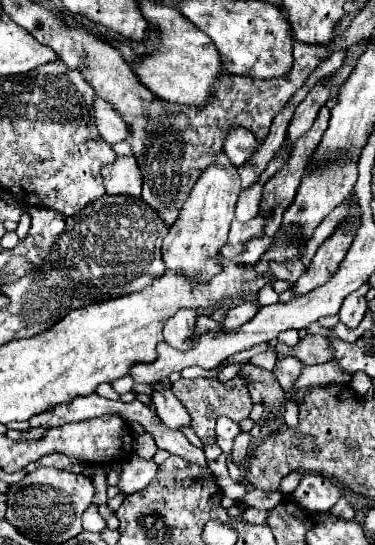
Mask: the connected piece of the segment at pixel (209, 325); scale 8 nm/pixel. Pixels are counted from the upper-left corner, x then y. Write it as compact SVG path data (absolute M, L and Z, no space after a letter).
M199 315L196 323L196 332L204 334L208 332L221 331L222 326L220 323L205 315Z

